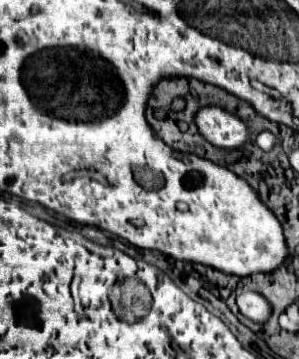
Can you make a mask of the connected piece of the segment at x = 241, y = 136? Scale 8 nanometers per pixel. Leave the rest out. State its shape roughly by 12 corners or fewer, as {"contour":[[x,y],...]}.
{"contour":[[219,108],[197,112],[197,128],[221,148],[241,148],[247,126]]}

